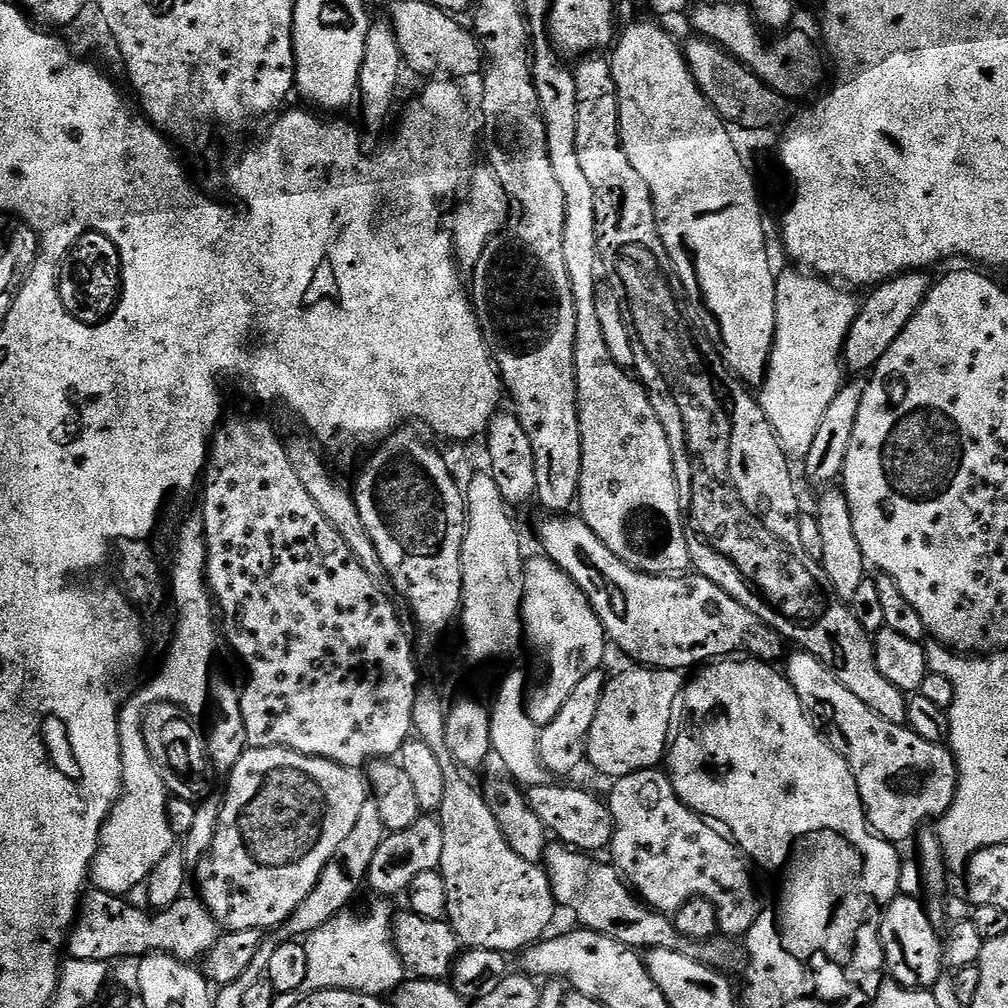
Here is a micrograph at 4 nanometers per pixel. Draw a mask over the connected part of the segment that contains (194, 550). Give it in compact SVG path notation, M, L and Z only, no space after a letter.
M199 515L192 516L188 521L185 522L184 525L180 528L180 533L176 536L176 549L172 552L172 568L170 564L170 600L174 605L176 604L176 637L172 640L172 645L168 648L168 657L164 660L164 665L160 668L160 673L157 674L156 677L153 678L152 681L149 682L148 685L145 686L144 689L141 690L140 693L137 691L135 695L131 697L121 707L120 709L120 796L116 799L116 805L112 807L111 812L108 813L107 820L104 821L102 827L100 827L100 841L95 848L95 855L91 860L90 867L90 880L93 884L95 891L97 892L112 892L115 896L124 896L128 894L128 891L131 888L136 888L145 883L147 881L148 875L152 873L154 870L154 866L162 860L165 853L168 852L168 849L171 848L174 842L174 837L168 825L167 820L167 804L170 801L170 793L167 788L164 787L164 779L160 777L158 774L158 770L154 766L154 762L150 758L150 754L148 753L148 744L144 741L144 717L146 715L146 710L158 705L158 704L170 704L173 706L179 706L181 709L189 708L192 712L200 712L203 713L206 708L206 703L208 700L208 678L212 675L214 671L214 665L212 665L212 647L216 644L216 632L212 626L212 612L214 616L214 600L210 595L210 589L208 586L208 582L206 579L206 569L208 567L208 547L206 546L206 542L204 541L204 521L201 519Z

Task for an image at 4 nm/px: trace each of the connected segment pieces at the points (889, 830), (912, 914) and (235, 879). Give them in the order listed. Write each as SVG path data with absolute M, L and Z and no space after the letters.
M796 650L793 653L792 657L787 657L788 681L804 703L804 709L814 717L823 735L828 737L829 744L840 751L840 757L850 766L864 807L864 815L867 816L872 831L893 842L908 839L911 841L921 828L943 816L954 802L958 783L955 756L944 744L926 742L926 738L922 738L911 728L903 724L886 722L886 718L874 714L874 710L870 710L870 706L866 706L866 702L862 702L858 694L850 694L850 690L846 690L842 682L838 682L836 675L817 656L811 656L803 650Z
M897 894L895 898L891 900L884 908L884 915L880 917L880 941L882 942L882 950L884 951L884 963L886 965L886 972L889 972L891 979L895 981L895 983L900 984L903 988L923 988L925 990L930 990L935 986L938 981L940 981L940 977L946 968L946 948L942 943L942 938L940 942L941 933L932 925L930 922L930 918L928 917L927 907L923 903L920 904L915 900L912 896L904 896L905 894Z
M248 748L242 754L242 758L238 758L232 771L227 773L226 780L228 780L228 793L225 794L224 800L222 799L220 804L220 817L214 840L208 853L194 868L194 884L196 880L197 886L200 887L198 899L206 906L206 910L216 919L217 925L224 932L275 930L290 918L290 914L294 914L294 910L306 900L306 894L310 894L314 890L326 862L330 862L330 858L334 858L338 846L342 846L342 842L346 842L346 837L350 835L350 830L354 830L354 822L358 822L358 813L369 800L370 792L359 771L344 768L340 764L323 760L317 756L307 756L289 748Z

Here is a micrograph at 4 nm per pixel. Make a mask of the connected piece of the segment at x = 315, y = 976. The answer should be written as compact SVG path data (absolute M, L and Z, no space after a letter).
M376 903L380 904L374 905L365 916L351 916L348 910L341 912L303 941L307 959L305 993L342 990L384 998L404 983L406 969L392 939L394 912L384 905L387 903Z

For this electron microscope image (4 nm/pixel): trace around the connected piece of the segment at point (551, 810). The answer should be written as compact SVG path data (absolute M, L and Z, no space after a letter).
M549 782L542 786L527 789L526 799L529 808L538 814L544 827L559 843L566 844L585 854L597 854L609 847L612 842L612 815L607 803L580 788L563 788L560 784Z

